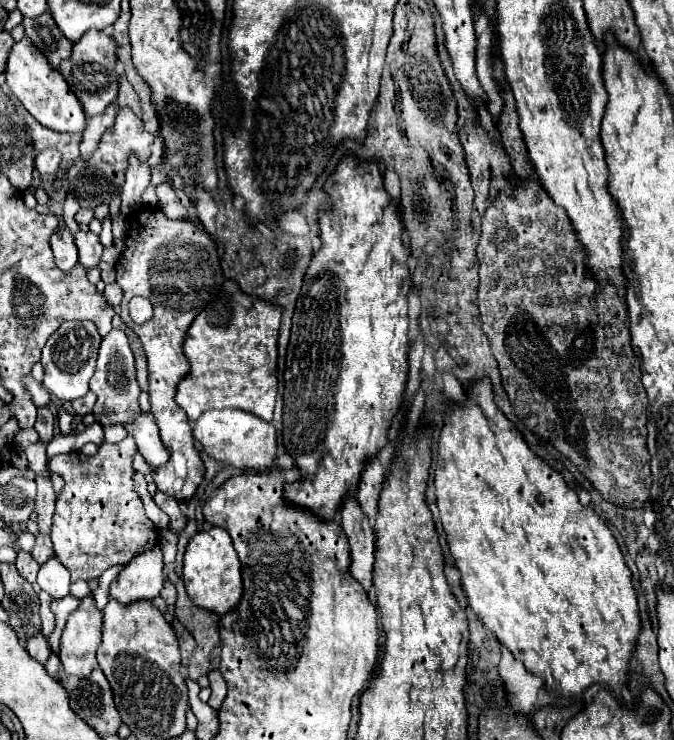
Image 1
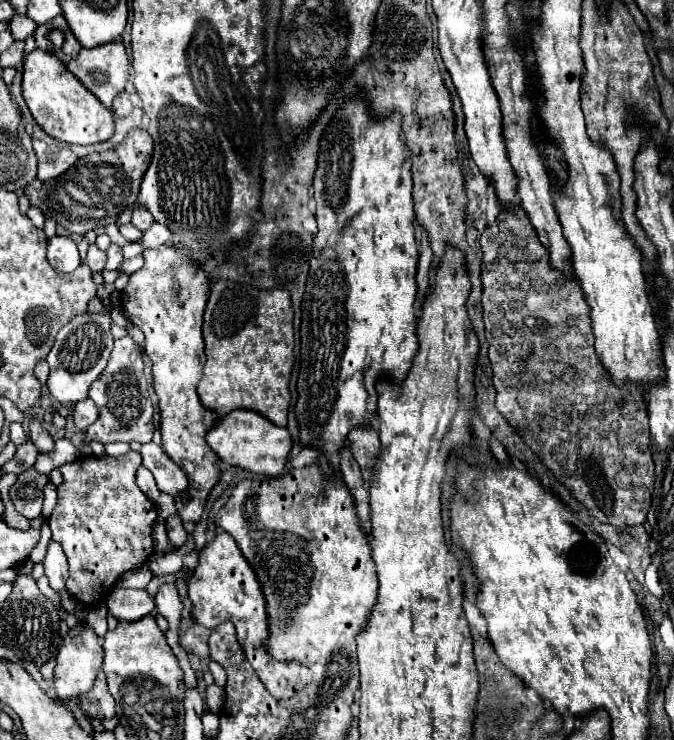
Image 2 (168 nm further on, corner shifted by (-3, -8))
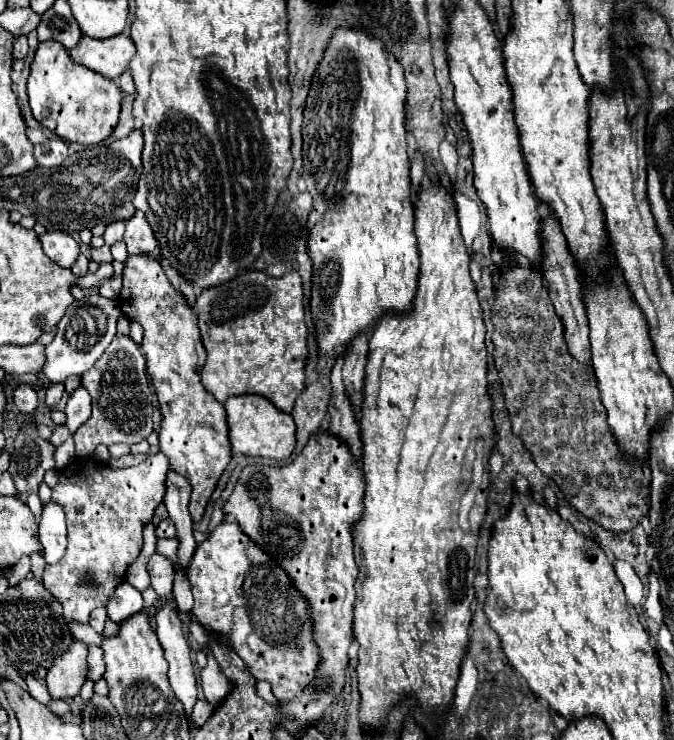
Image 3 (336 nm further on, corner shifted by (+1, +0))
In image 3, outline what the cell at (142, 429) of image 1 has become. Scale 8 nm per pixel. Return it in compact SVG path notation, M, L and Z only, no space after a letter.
M168 472L166 480L166 496L164 496L164 506L168 508L170 520L176 526L176 540L178 540L178 566L182 570L188 568L188 562L192 560L192 554L196 550L196 540L192 536L192 518L188 512L188 500L190 500L190 486L188 480L184 480L176 472Z

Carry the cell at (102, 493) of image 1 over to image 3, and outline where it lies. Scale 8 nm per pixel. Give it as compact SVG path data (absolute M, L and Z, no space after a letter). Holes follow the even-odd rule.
M162 452L138 466L116 472L94 460L76 460L60 470L60 482L52 488L52 500L66 512L68 548L58 564L44 568L42 584L60 600L68 622L88 624L90 612L106 606L112 590L124 582L128 566L138 558L142 548L142 526L152 520L154 510L164 500L168 470L168 458ZM84 576L90 576L92 584L80 584Z

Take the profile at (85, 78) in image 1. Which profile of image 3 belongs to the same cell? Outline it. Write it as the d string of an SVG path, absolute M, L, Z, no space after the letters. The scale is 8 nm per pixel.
M118 34L108 40L82 36L80 42L70 50L74 62L90 70L96 70L112 80L116 80L128 68L134 54L136 54L136 46L124 34Z

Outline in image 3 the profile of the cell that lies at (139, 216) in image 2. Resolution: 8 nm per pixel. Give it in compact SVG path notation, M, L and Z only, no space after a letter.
M136 212L128 222L126 222L126 232L124 232L124 242L128 246L128 254L150 254L156 248L156 238L146 222L144 214Z

